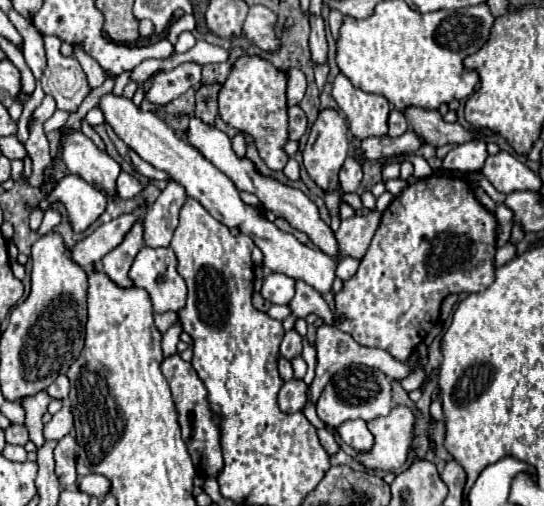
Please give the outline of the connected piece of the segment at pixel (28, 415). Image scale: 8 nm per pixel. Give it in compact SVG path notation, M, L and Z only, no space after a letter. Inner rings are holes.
M41 390L33 396L21 398L21 406L25 410L25 426L29 428L29 438L31 438L31 442L37 444L37 448L41 448L41 444L45 442L41 418L47 412L49 402L51 402L51 396L45 390Z

